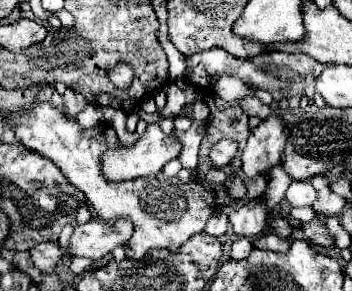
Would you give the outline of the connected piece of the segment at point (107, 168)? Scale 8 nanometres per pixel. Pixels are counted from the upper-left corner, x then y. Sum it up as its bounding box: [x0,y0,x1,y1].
[101,123,181,181]

